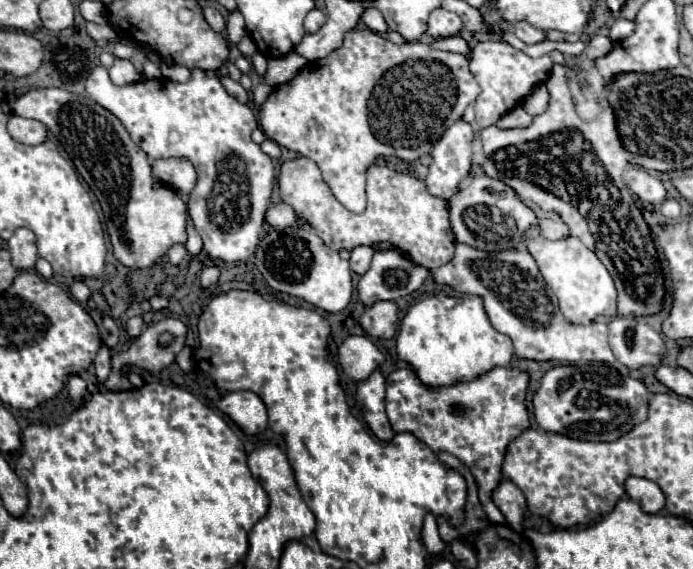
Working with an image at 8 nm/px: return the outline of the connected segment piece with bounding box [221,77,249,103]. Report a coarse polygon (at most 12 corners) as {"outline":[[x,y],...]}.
{"outline":[[221,77],[229,95],[241,103],[249,103],[247,91],[237,81]]}

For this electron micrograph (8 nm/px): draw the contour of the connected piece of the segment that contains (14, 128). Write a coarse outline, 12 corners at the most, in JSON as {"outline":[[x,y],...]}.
{"outline":[[11,115],[9,135],[23,145],[47,139],[47,127],[35,119]]}

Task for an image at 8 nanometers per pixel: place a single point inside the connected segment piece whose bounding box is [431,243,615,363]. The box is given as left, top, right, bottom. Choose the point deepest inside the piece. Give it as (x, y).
(519, 303)

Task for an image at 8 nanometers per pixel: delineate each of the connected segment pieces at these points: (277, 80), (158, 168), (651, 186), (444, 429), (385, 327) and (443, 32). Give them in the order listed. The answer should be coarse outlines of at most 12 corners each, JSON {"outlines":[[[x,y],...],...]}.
{"outlines":[[[297,53],[269,59],[263,83],[287,83],[307,61]],[[183,157],[155,159],[155,181],[181,195],[197,183]],[[635,175],[639,199],[649,203],[665,201],[661,179]],[[493,367],[425,387],[387,377],[391,427],[461,459],[491,501],[511,439],[529,427],[529,373]],[[379,301],[359,323],[371,337],[397,333],[397,305]],[[435,9],[427,21],[427,35],[443,39],[459,35],[461,19]]]}

